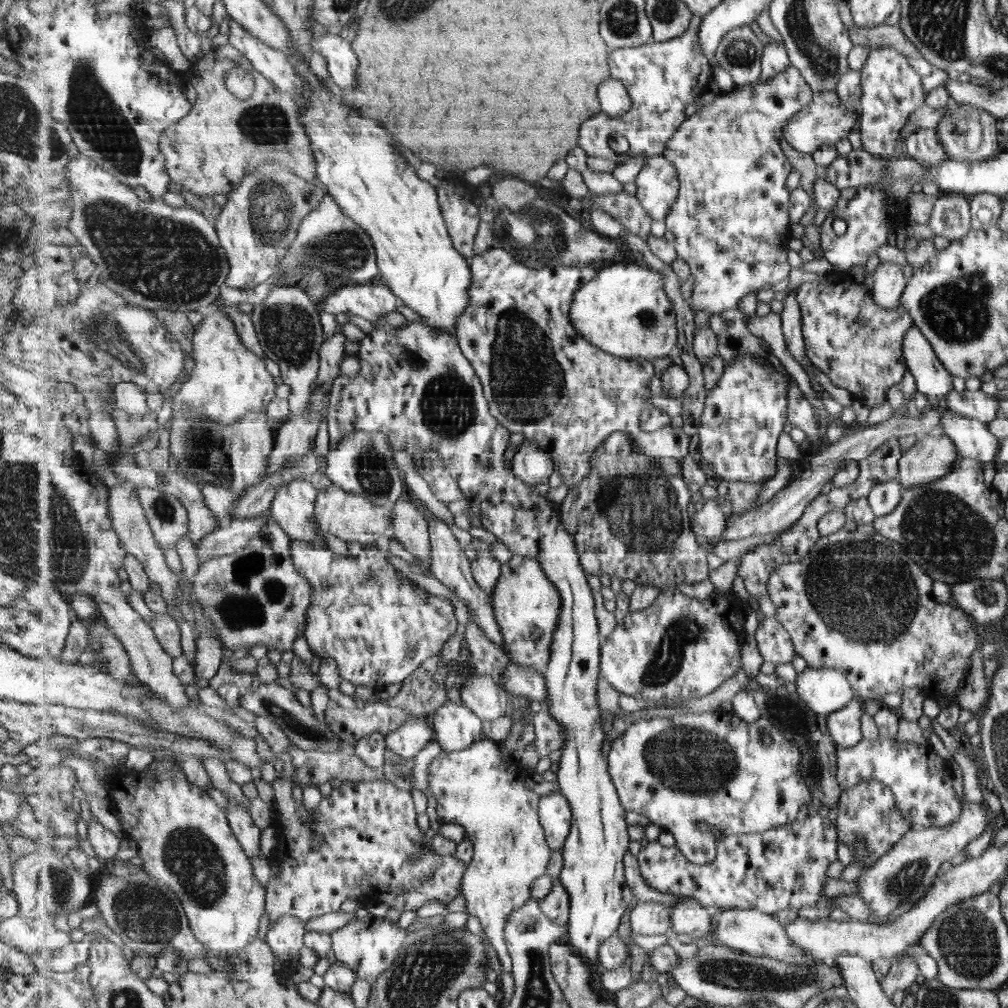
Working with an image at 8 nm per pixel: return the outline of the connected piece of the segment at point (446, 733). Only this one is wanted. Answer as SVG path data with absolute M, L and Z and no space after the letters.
M447 701L431 718L435 739L443 751L466 750L478 740L485 739L483 722L467 705Z

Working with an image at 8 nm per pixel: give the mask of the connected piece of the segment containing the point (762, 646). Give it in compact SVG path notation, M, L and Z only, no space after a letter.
M764 616L755 634L763 660L777 664L793 662L797 654L790 632L775 617Z

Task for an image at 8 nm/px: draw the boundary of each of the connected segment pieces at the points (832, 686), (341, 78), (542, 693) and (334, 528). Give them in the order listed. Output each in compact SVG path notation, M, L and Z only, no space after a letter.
M807 667L796 676L796 691L817 714L830 715L857 696L847 673L835 668Z
M337 32L326 33L313 40L314 53L321 53L327 59L328 69L335 86L341 89L357 88L359 58L351 48L351 42Z
M511 661L504 672L502 686L511 695L529 697L542 702L545 707L548 706L549 687L546 678L534 668L527 668Z
M334 483L318 493L314 517L317 518L320 530L325 533L331 533L345 543L357 542L364 546L375 544L377 538L385 536L387 530L393 530L394 528L394 510L392 506L379 506L371 502L371 499L358 494L351 494Z

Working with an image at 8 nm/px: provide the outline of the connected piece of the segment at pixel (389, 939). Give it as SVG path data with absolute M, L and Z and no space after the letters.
M367 913L364 917L355 918L347 926L329 935L333 940L331 949L336 960L351 967L358 973L358 978L366 979L373 986L379 976L393 966L401 947L405 944L407 934L396 922L391 922L385 917L374 918Z

